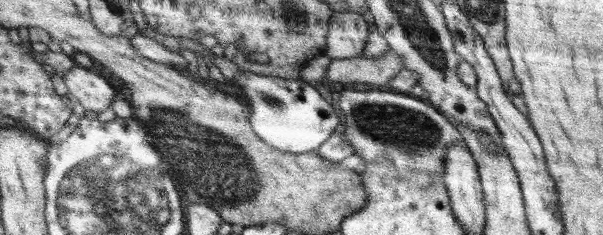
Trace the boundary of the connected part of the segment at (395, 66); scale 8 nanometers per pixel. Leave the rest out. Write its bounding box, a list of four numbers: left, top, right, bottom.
[324,49,403,88]

